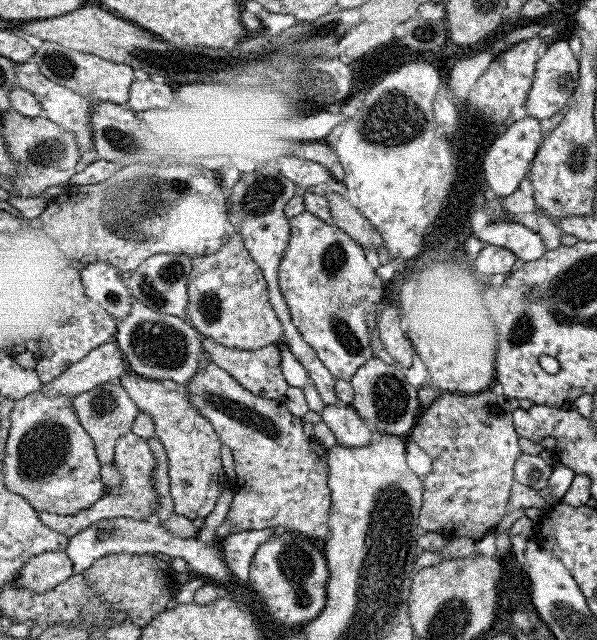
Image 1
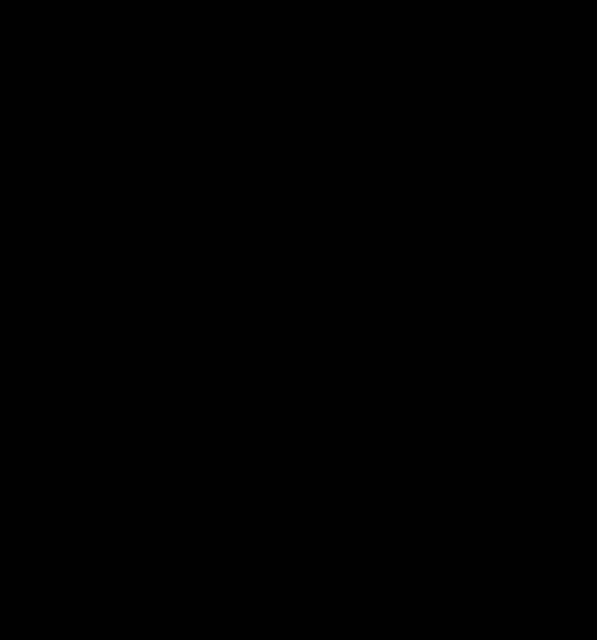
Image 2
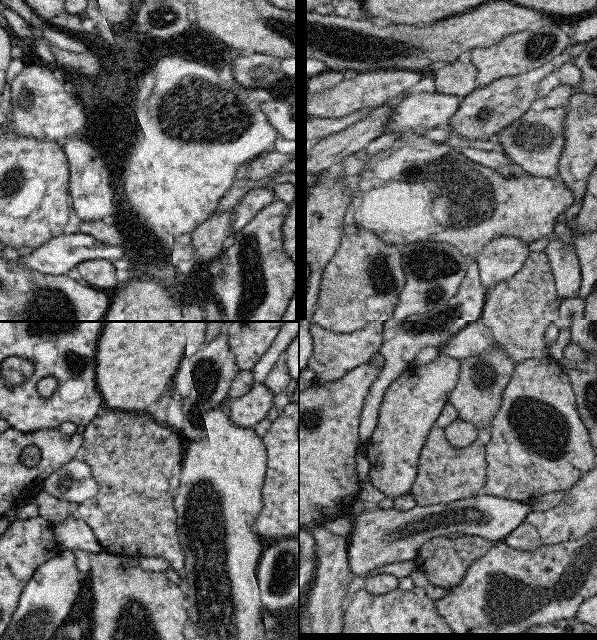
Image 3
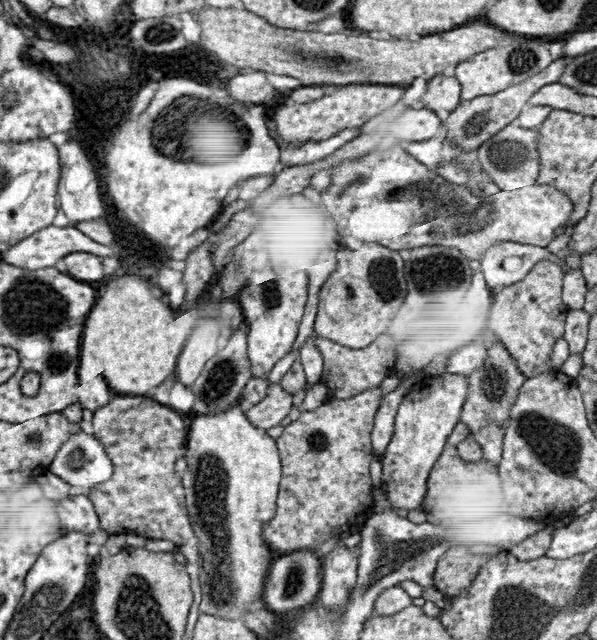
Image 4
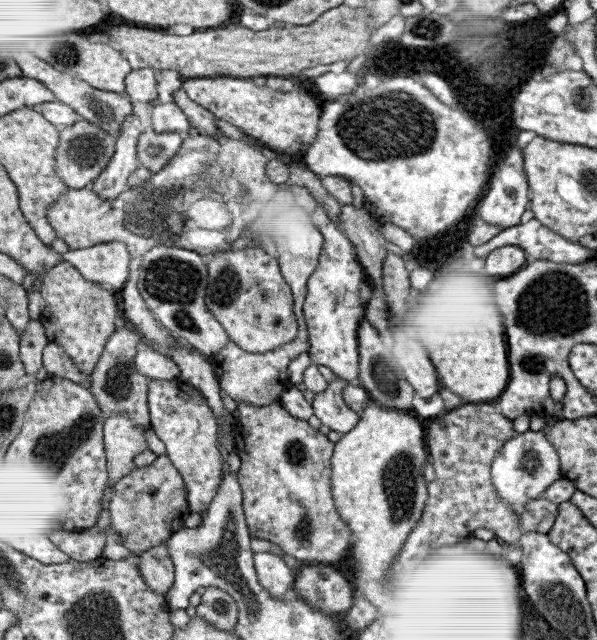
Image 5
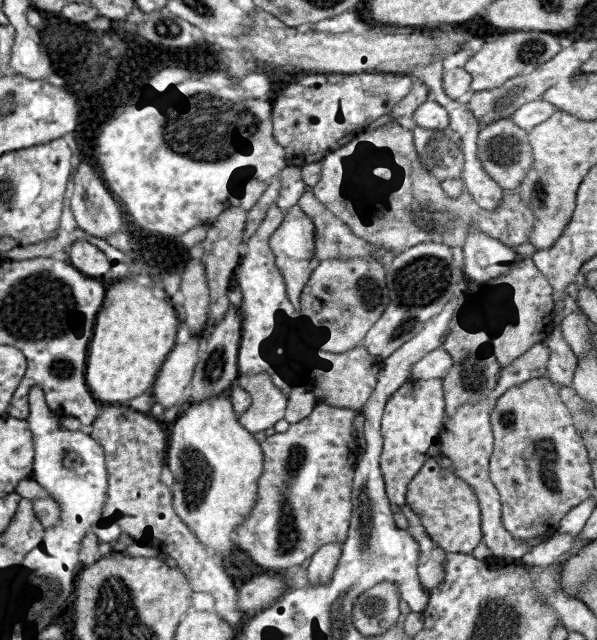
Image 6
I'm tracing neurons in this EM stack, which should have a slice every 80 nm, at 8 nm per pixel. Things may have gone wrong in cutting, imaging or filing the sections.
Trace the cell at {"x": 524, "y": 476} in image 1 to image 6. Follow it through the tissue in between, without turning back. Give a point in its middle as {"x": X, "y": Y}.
{"x": 70, "y": 466}

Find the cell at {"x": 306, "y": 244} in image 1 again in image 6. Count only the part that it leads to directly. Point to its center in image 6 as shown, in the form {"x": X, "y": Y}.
{"x": 264, "y": 311}

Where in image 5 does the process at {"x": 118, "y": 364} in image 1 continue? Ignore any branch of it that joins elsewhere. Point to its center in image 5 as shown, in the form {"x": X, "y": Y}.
{"x": 151, "y": 364}

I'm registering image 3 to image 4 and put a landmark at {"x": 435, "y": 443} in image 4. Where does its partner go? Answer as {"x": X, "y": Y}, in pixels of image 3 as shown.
{"x": 421, "y": 428}

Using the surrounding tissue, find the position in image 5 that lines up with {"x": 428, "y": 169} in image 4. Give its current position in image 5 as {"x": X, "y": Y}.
{"x": 157, "y": 164}

